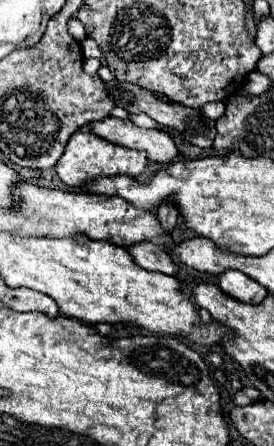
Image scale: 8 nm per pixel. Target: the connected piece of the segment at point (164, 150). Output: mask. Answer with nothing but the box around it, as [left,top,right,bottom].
[90,117,178,163]

